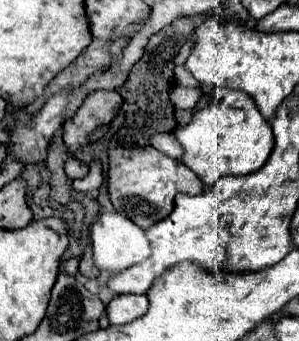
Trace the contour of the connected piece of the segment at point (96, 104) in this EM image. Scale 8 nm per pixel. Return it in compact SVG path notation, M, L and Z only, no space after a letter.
M94 90L86 96L84 104L76 112L76 116L64 122L64 142L70 152L78 150L82 144L88 142L88 134L102 126L110 124L112 118L118 114L122 98L118 92L110 90Z

